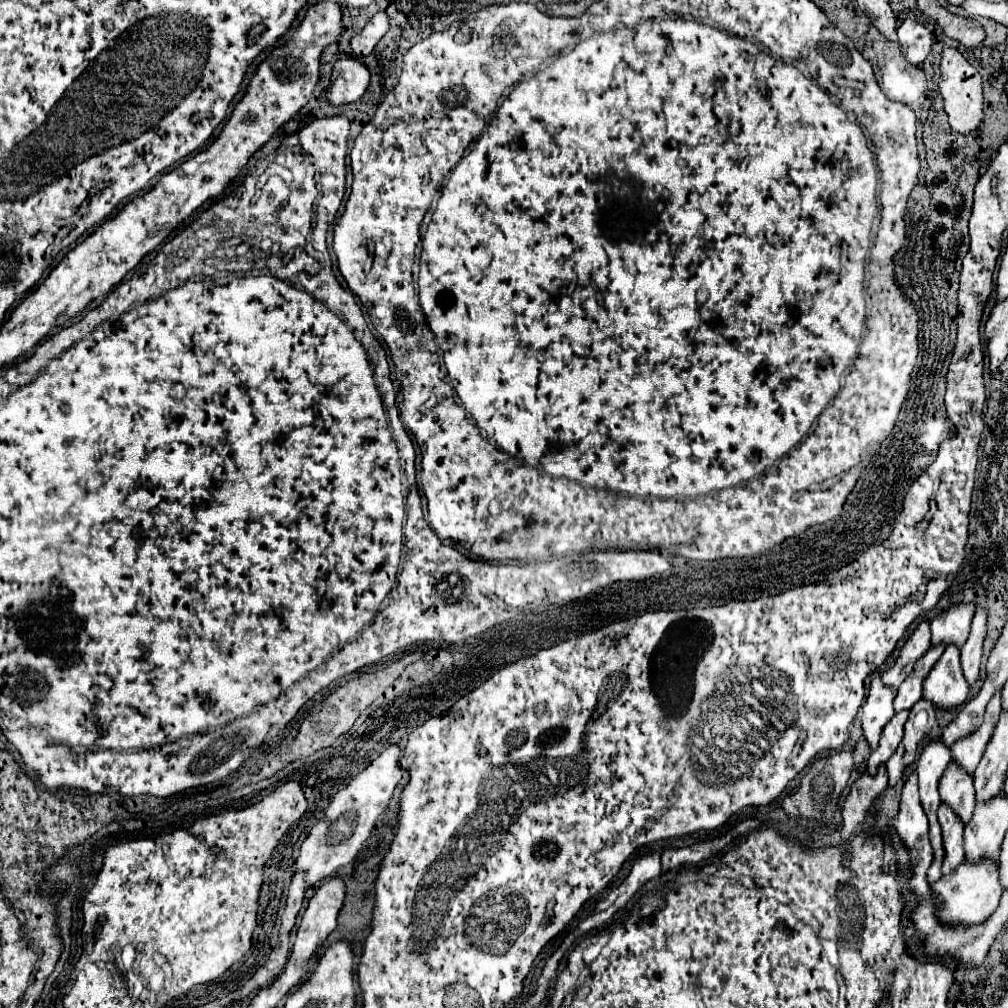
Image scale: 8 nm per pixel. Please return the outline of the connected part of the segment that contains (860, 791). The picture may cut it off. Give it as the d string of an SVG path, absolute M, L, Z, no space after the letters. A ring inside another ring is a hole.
M878 766L876 776L870 776L868 772L864 772L850 788L850 794L844 800L842 806L842 840L848 842L858 824L864 822L868 808L872 806L874 798L888 786L888 774L886 774L886 766Z

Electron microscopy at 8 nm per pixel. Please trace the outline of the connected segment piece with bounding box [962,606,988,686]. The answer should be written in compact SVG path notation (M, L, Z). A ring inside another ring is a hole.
M978 606L976 608L976 616L972 620L970 636L962 646L962 670L964 670L964 676L966 676L970 686L974 686L974 682L978 680L978 672L980 672L982 642L986 638L986 618L988 618L986 608Z

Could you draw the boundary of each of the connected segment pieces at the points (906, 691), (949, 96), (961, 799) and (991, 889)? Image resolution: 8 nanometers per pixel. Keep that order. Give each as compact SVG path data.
M930 646L930 650L918 658L918 662L914 664L914 670L908 674L908 678L898 686L898 696L894 700L894 710L910 710L920 698L922 698L922 684L926 674L930 672L930 668L934 666L934 662L942 656L946 646Z
M944 48L942 60L940 60L940 82L938 82L942 100L944 100L944 112L948 114L948 122L952 130L960 134L968 134L970 130L976 130L982 122L984 110L982 110L982 76L970 62L962 56L958 48Z
M950 762L946 768L946 774L940 778L940 798L942 802L950 804L952 810L968 822L972 812L974 812L974 784L972 776L962 770L956 762Z
M962 862L952 874L942 876L932 884L936 900L940 902L938 918L944 924L978 924L986 920L998 906L1002 884L998 882L998 862Z

